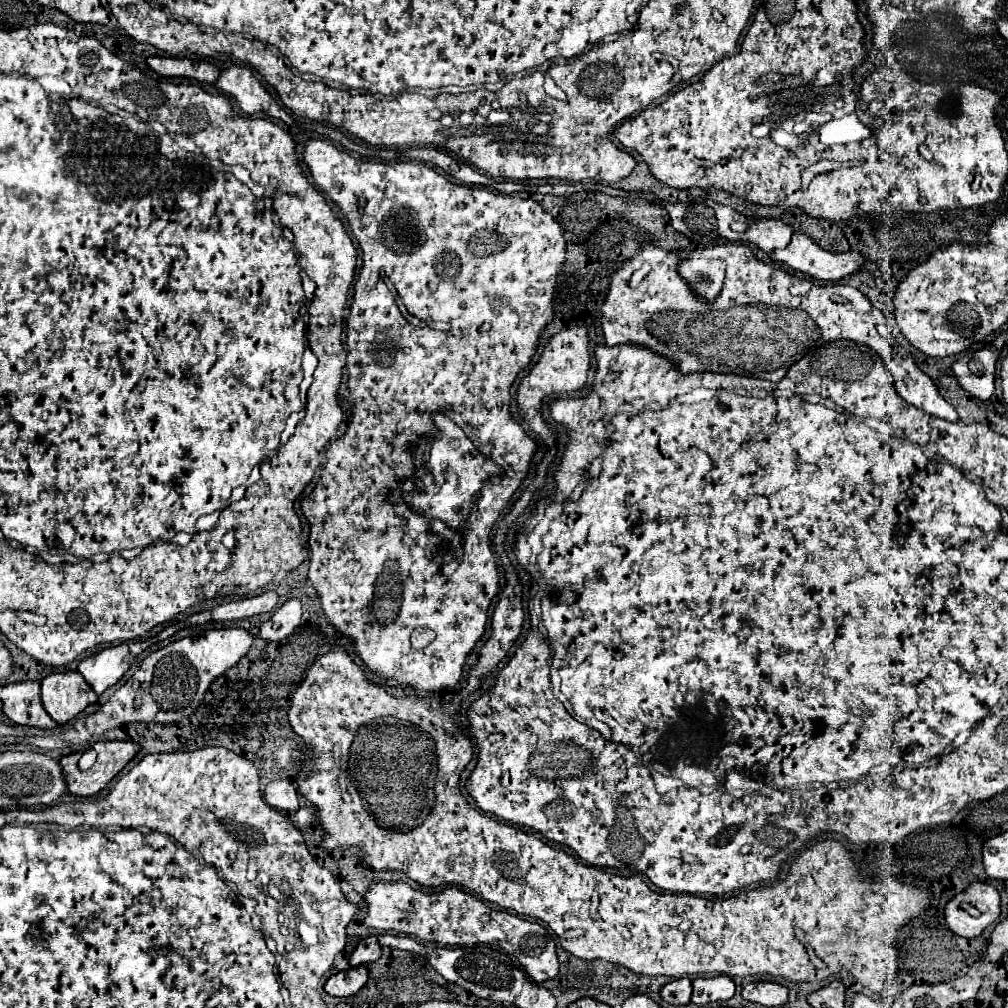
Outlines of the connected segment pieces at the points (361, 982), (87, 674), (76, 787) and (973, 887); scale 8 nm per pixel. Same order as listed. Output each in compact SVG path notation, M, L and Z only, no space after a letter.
M359 966L359 968L349 968L345 972L337 972L333 974L327 982L325 982L325 992L329 996L339 996L339 998L349 998L353 996L359 988L365 986L367 982L367 968Z
M123 642L119 646L101 648L95 654L85 656L79 662L77 670L95 690L95 694L103 694L109 686L121 680L121 676L135 662L141 650L143 650L141 642Z
M95 742L95 752L97 752L97 760L95 764L81 772L77 768L77 760L79 760L79 752L67 754L59 760L61 768L63 768L63 776L67 782L67 790L73 796L93 796L99 790L103 790L107 786L107 782L119 774L119 770L123 770L123 766L137 754L139 746L133 742Z
M973 882L945 904L945 922L963 938L977 938L1001 914L999 892L987 882Z

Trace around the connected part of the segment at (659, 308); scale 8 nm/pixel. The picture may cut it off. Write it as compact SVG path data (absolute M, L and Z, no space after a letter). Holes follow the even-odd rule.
M727 242L717 246L719 258L727 262L723 290L711 304L705 304L695 296L695 308L691 308L693 296L689 286L677 274L681 252L641 244L637 254L623 260L611 274L609 292L601 308L605 342L609 346L649 346L651 350L677 360L681 372L731 372L771 382L779 382L791 364L801 360L807 350L819 347L821 342L839 338L863 342L881 354L893 374L895 388L905 402L937 418L949 422L959 420L955 408L939 394L933 380L915 366L913 356L901 352L901 346L885 328L885 316L873 308L867 296L857 288L847 284L815 284L809 278L795 278L773 264L757 260L753 250L745 244ZM643 264L649 264L649 272L637 286L631 286L631 276Z

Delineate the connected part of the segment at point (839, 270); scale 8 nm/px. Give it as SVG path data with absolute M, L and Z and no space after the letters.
M795 232L787 248L777 248L775 252L771 252L771 258L827 282L837 282L845 276L851 276L863 262L861 256L855 252L827 252L803 232Z

